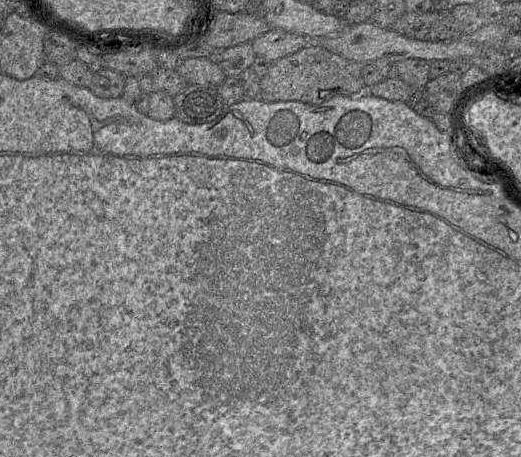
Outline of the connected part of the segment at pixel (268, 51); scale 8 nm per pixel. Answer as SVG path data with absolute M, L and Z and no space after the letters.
M270 28L256 37L251 42L251 46L256 56L276 61L300 50L309 42L310 40L302 34L280 28Z

